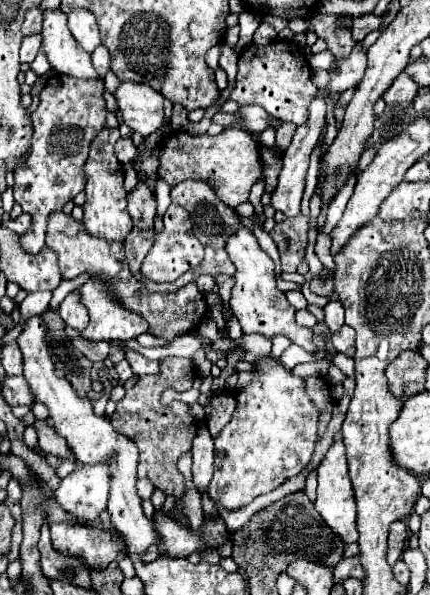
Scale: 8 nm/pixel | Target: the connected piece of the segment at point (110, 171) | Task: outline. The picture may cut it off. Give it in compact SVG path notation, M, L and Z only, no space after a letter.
M107 127L103 131L99 131L99 135L93 139L91 143L91 151L89 151L89 159L85 163L85 177L87 177L87 199L83 205L83 225L85 231L93 237L105 239L105 241L125 241L127 235L133 229L133 221L127 213L127 199L125 199L125 187L123 187L123 167L117 161L115 153L113 153L113 145L119 139L119 131L109 131Z

